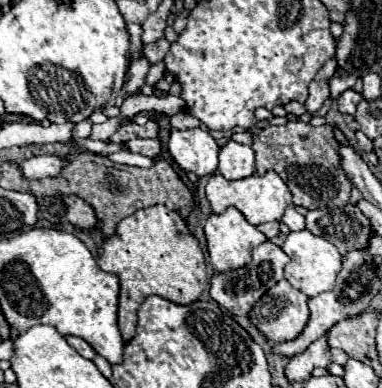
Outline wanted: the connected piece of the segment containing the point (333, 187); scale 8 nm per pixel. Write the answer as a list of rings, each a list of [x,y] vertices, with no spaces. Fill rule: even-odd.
[[[287,122],[283,126],[265,126],[253,134],[253,150],[257,158],[257,174],[275,170],[293,194],[293,204],[307,210],[343,208],[351,198],[351,184],[341,168],[339,144],[333,136],[333,126],[323,124],[313,128],[305,122]]]

